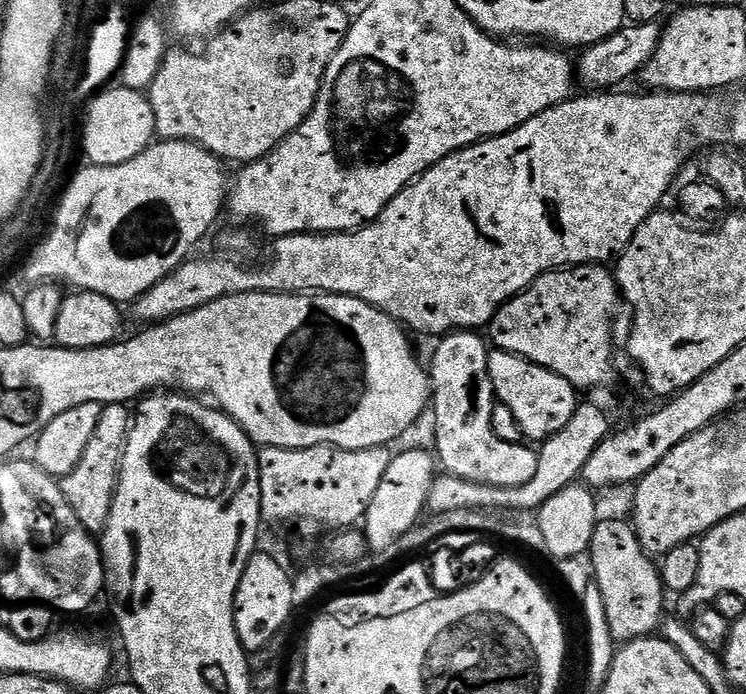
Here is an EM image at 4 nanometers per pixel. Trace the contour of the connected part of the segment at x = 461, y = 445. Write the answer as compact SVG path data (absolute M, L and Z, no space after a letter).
M472 330L449 332L435 345L430 367L430 409L437 418L434 455L439 467L447 475L464 478L466 482L480 482L482 486L498 488L526 486L526 482L530 482L530 478L534 478L534 473L538 470L537 449L524 442L518 444L502 442L502 438L498 438L498 434L494 434L492 425L494 393L488 374L490 348L485 337L481 336Z

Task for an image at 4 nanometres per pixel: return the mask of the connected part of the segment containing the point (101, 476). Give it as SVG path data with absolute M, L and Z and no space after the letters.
M105 404L102 407L102 418L98 418L98 426L86 446L86 454L82 454L82 462L70 470L60 481L60 489L74 510L74 518L89 534L103 533L108 515L112 509L112 499L116 493L116 480L120 477L120 459L124 457L124 447L128 444L130 412L123 404Z

